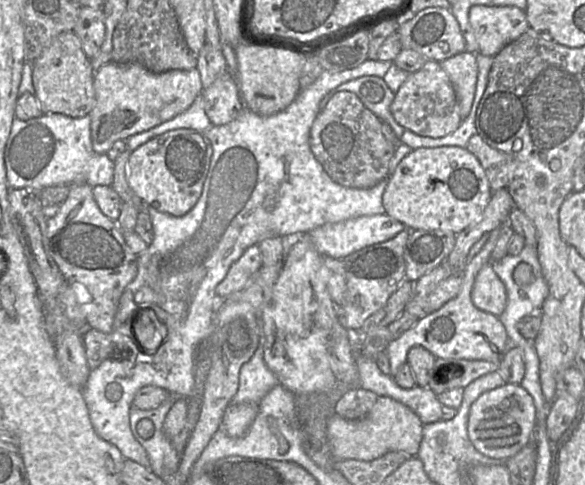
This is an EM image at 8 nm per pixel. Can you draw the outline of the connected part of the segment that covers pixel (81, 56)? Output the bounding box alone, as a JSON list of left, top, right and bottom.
[32,31,95,118]

